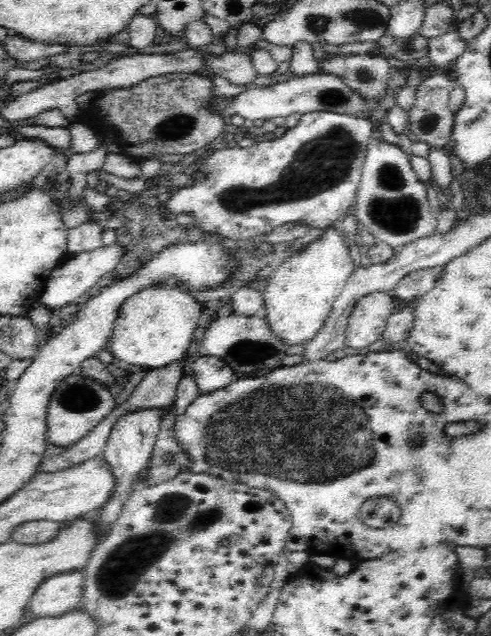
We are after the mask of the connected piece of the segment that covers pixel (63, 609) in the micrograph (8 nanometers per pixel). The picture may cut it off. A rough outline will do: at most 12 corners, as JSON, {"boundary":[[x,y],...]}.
{"boundary":[[82,571],[44,580],[30,597],[38,618],[82,604]]}

